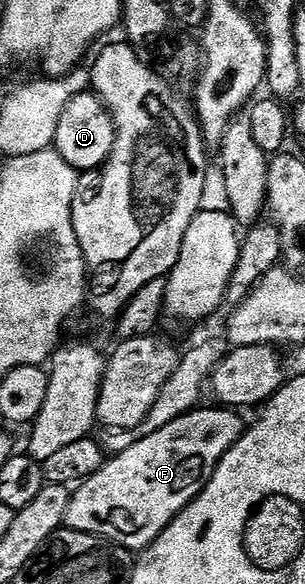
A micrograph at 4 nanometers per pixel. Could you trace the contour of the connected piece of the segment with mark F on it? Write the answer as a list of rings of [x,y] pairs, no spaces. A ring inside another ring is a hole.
[[[204,407],[184,413],[130,449],[111,455],[96,474],[73,489],[65,527],[101,536],[127,550],[148,547],[202,493],[226,451],[242,437],[244,423],[237,411]]]

